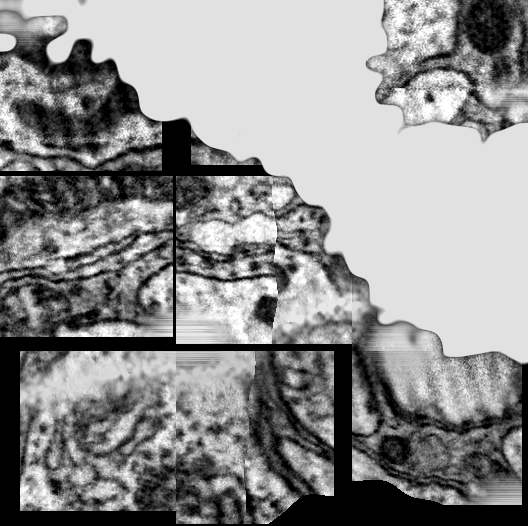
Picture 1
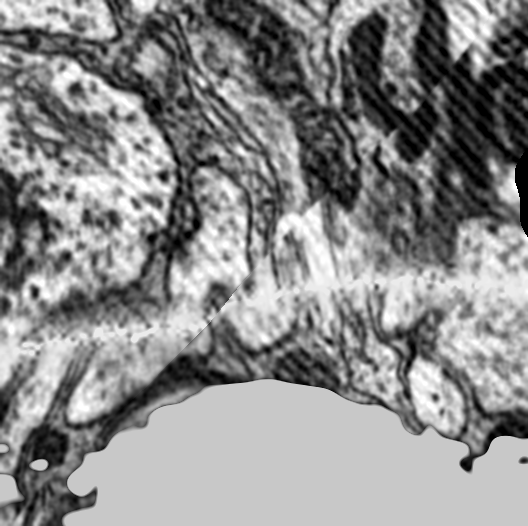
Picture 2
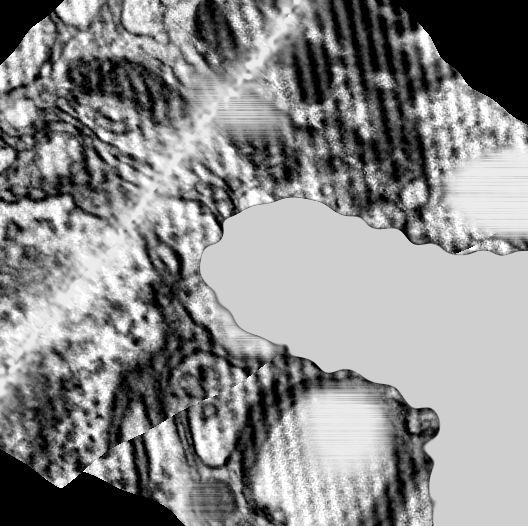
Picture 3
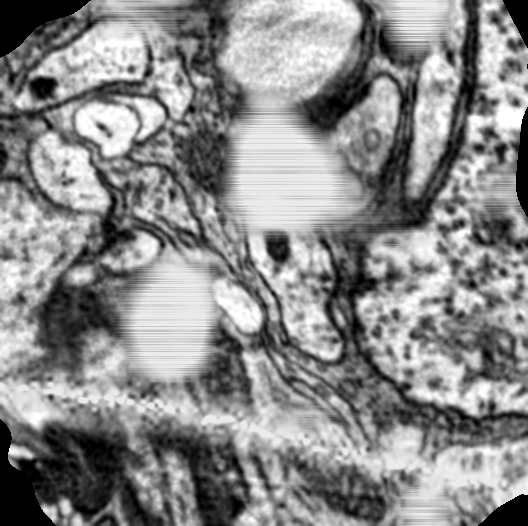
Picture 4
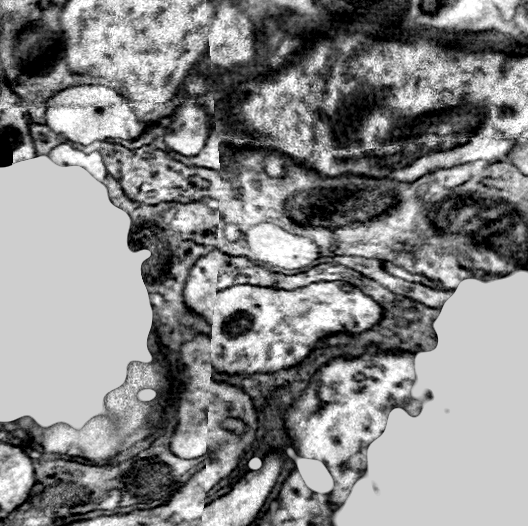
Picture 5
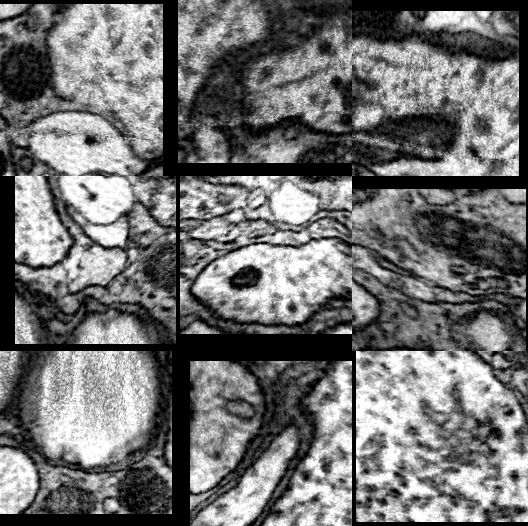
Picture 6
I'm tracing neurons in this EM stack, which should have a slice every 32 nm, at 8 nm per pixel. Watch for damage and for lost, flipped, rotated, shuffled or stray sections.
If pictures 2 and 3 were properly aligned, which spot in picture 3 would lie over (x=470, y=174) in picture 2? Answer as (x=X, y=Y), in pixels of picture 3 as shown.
(x=383, y=64)

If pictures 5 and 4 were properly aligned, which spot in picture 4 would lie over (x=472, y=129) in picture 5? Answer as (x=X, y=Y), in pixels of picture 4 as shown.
(x=233, y=503)

